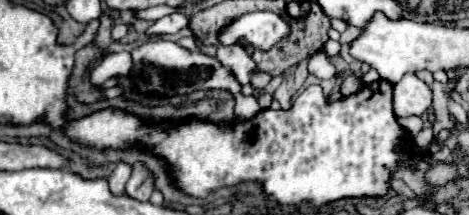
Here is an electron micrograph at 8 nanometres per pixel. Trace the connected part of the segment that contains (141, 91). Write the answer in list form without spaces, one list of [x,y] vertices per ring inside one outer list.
[[[164,39],[146,41],[140,47],[132,49],[130,55],[132,55],[132,71],[126,77],[132,81],[132,91],[136,95],[158,95],[158,97],[178,95],[178,97],[184,97],[194,91],[228,89],[236,99],[234,121],[246,121],[260,111],[258,101],[254,97],[246,97],[240,93],[240,85],[234,79],[232,71],[228,71],[218,59],[212,59],[212,57],[202,55],[198,51],[188,51],[188,49],[180,47],[178,43],[164,41]]]

